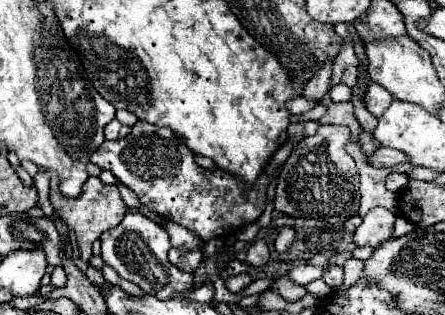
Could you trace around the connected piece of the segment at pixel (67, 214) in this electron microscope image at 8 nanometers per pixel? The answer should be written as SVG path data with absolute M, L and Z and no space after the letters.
M53 175L51 177L51 203L53 203L53 209L57 209L63 223L67 223L67 227L73 231L83 261L91 259L91 247L101 237L101 233L115 227L115 225L119 225L125 211L127 211L127 205L123 203L117 187L115 185L105 185L99 177L89 177L87 179L87 183L83 185L81 197L77 197L77 199L61 199L59 189L57 189L57 179Z

